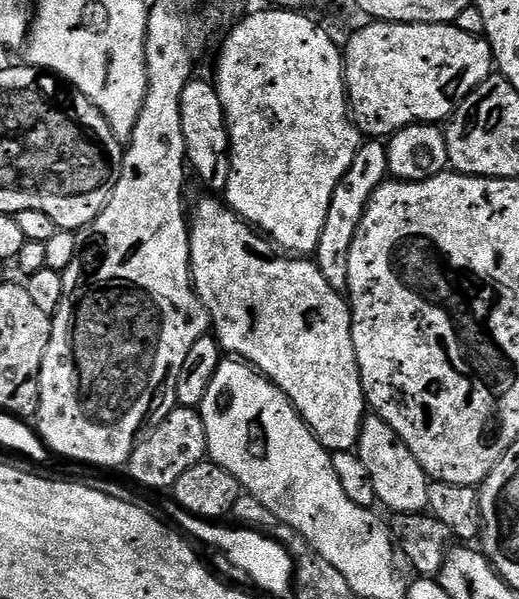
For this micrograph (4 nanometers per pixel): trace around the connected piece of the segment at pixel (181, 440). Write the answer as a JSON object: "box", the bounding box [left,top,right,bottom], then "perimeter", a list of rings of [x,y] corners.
{"box":[127,406,209,490],"perimeter":[[[180,406],[173,408],[167,418],[157,420],[155,426],[157,429],[154,432],[146,431],[134,444],[127,471],[145,488],[169,490],[175,482],[179,482],[180,476],[186,470],[191,470],[191,466],[206,459],[209,451],[207,430],[203,426],[203,418],[198,409]]]}

